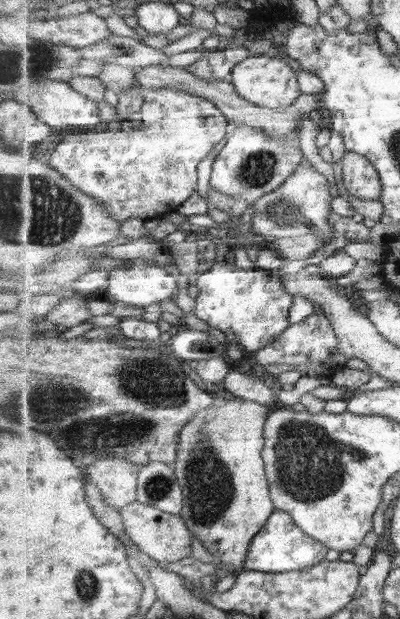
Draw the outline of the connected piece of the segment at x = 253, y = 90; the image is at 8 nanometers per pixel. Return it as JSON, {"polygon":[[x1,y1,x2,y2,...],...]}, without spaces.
{"polygon":[[265,54,254,55,239,61,234,67,234,74,230,81,246,100,266,108,280,109,292,106,303,93,296,78,296,70,288,66,284,58]]}

